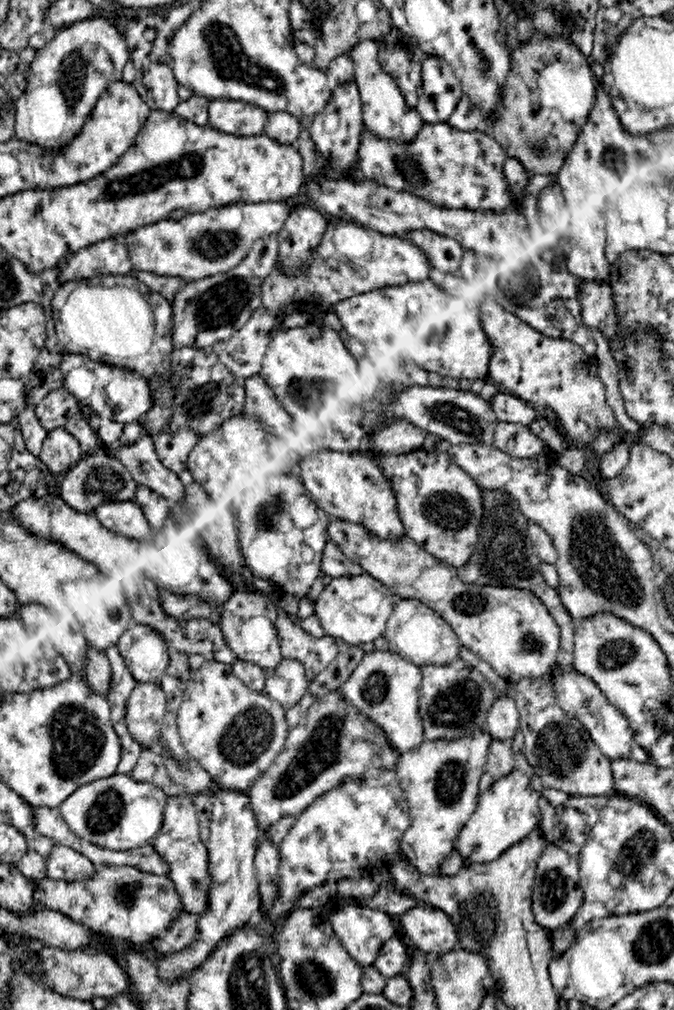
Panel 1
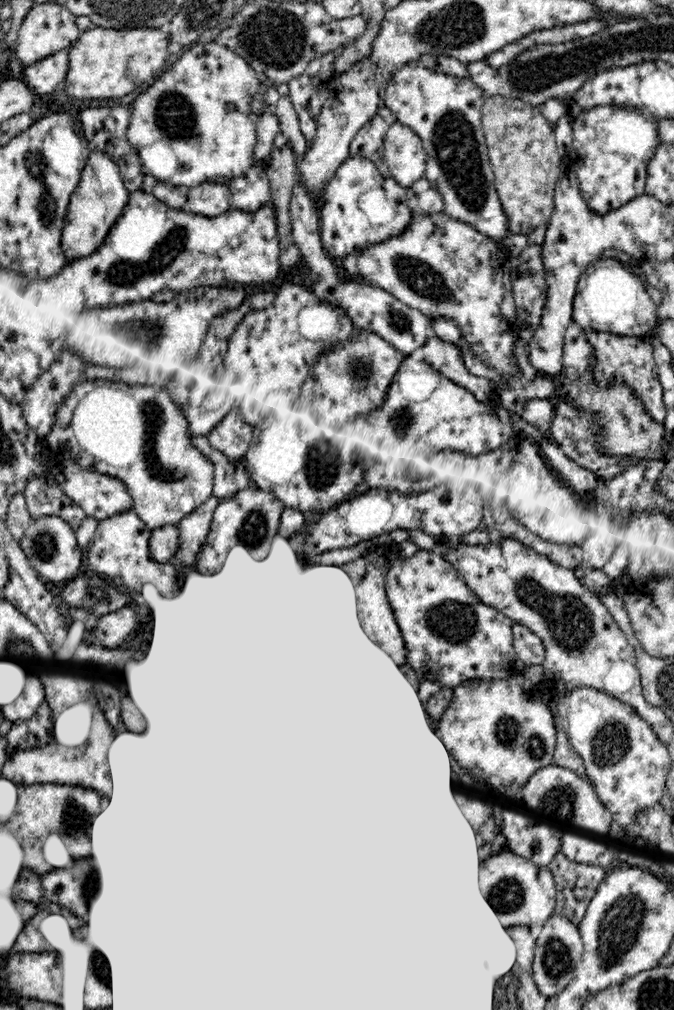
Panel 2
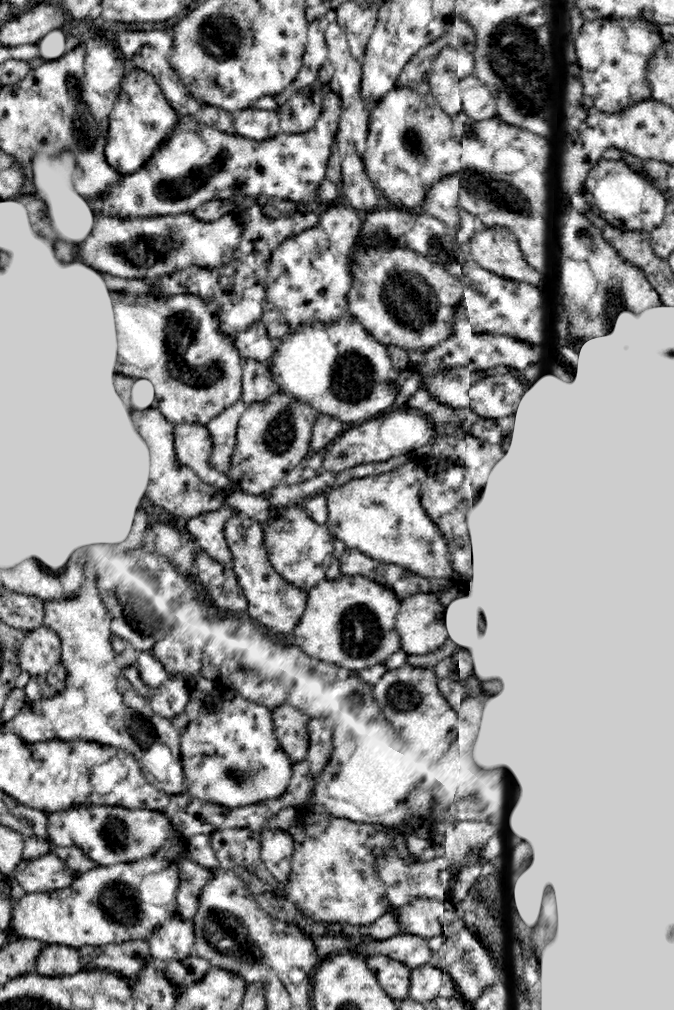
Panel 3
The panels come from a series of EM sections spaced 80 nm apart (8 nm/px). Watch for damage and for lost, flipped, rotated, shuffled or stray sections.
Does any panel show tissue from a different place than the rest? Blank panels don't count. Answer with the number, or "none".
none

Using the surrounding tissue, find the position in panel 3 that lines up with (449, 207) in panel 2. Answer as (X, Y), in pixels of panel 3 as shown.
(502, 107)

